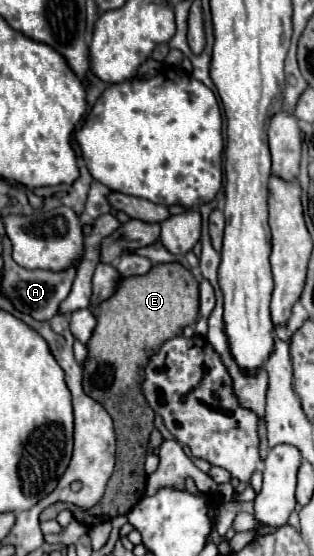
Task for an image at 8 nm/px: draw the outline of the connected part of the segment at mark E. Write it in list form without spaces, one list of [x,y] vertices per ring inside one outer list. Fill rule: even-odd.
[[[177,261],[159,263],[153,265],[145,275],[119,279],[115,293],[91,311],[97,317],[97,327],[87,343],[89,357],[83,363],[83,387],[85,393],[93,395],[93,399],[97,399],[113,417],[117,433],[117,463],[107,483],[105,495],[95,507],[81,511],[75,505],[65,507],[63,503],[53,503],[41,513],[41,521],[55,519],[59,511],[71,509],[77,521],[95,525],[103,519],[127,515],[131,507],[145,495],[147,473],[143,471],[143,463],[155,413],[141,395],[141,375],[145,363],[165,339],[181,335],[187,325],[195,323],[199,315],[199,281],[191,269]]]

